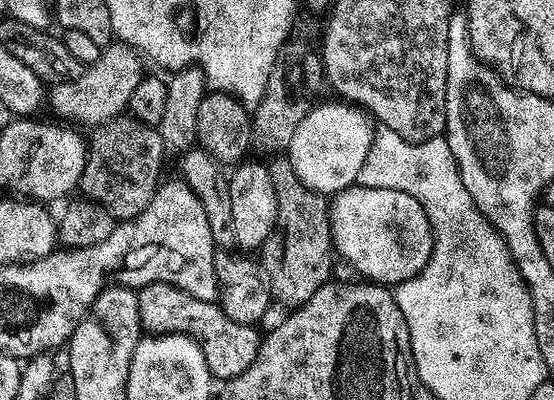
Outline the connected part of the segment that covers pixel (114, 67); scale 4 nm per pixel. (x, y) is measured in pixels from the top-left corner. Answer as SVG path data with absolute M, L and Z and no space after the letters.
M123 43L103 46L92 65L85 68L76 81L67 81L51 86L50 105L62 117L72 117L91 127L103 127L108 121L115 121L127 110L134 87L146 75L145 62L141 54Z

